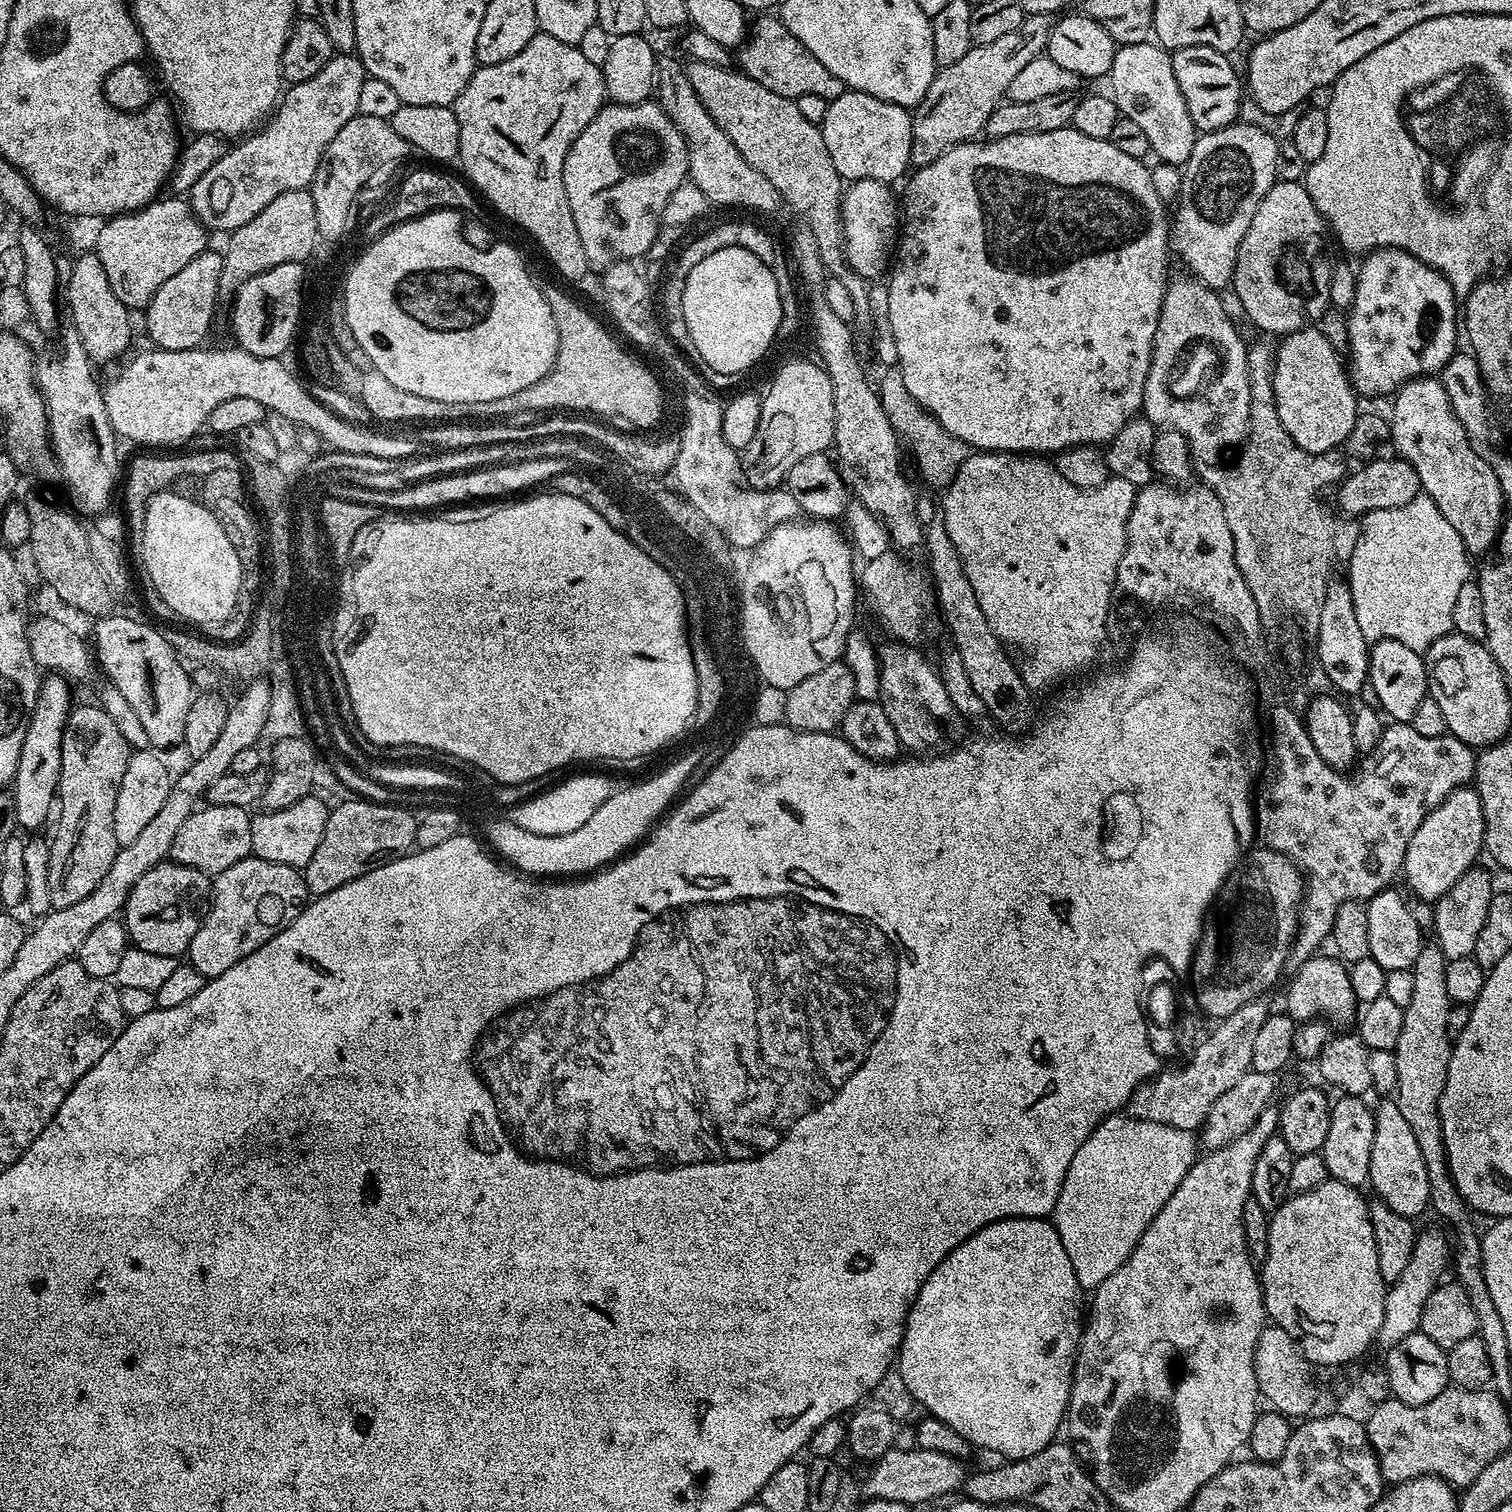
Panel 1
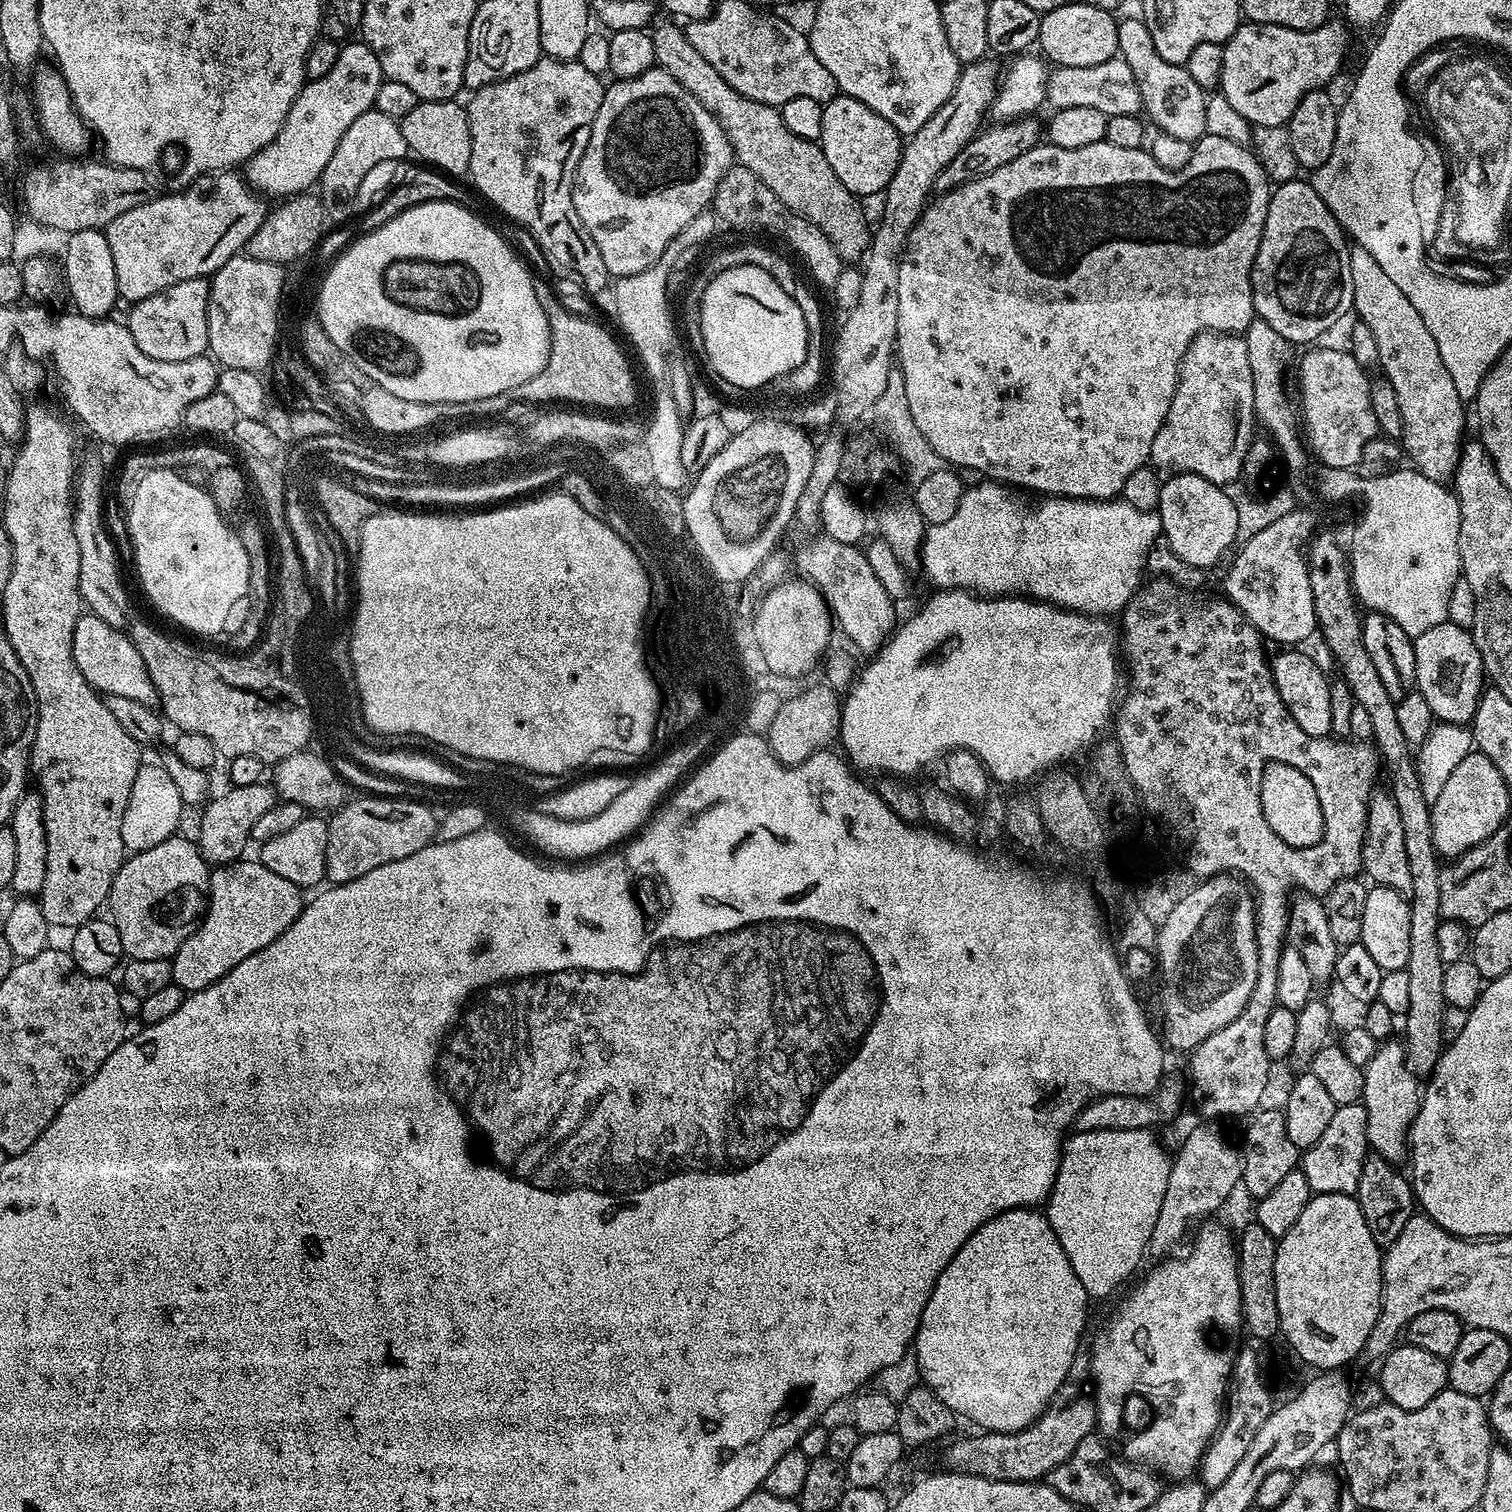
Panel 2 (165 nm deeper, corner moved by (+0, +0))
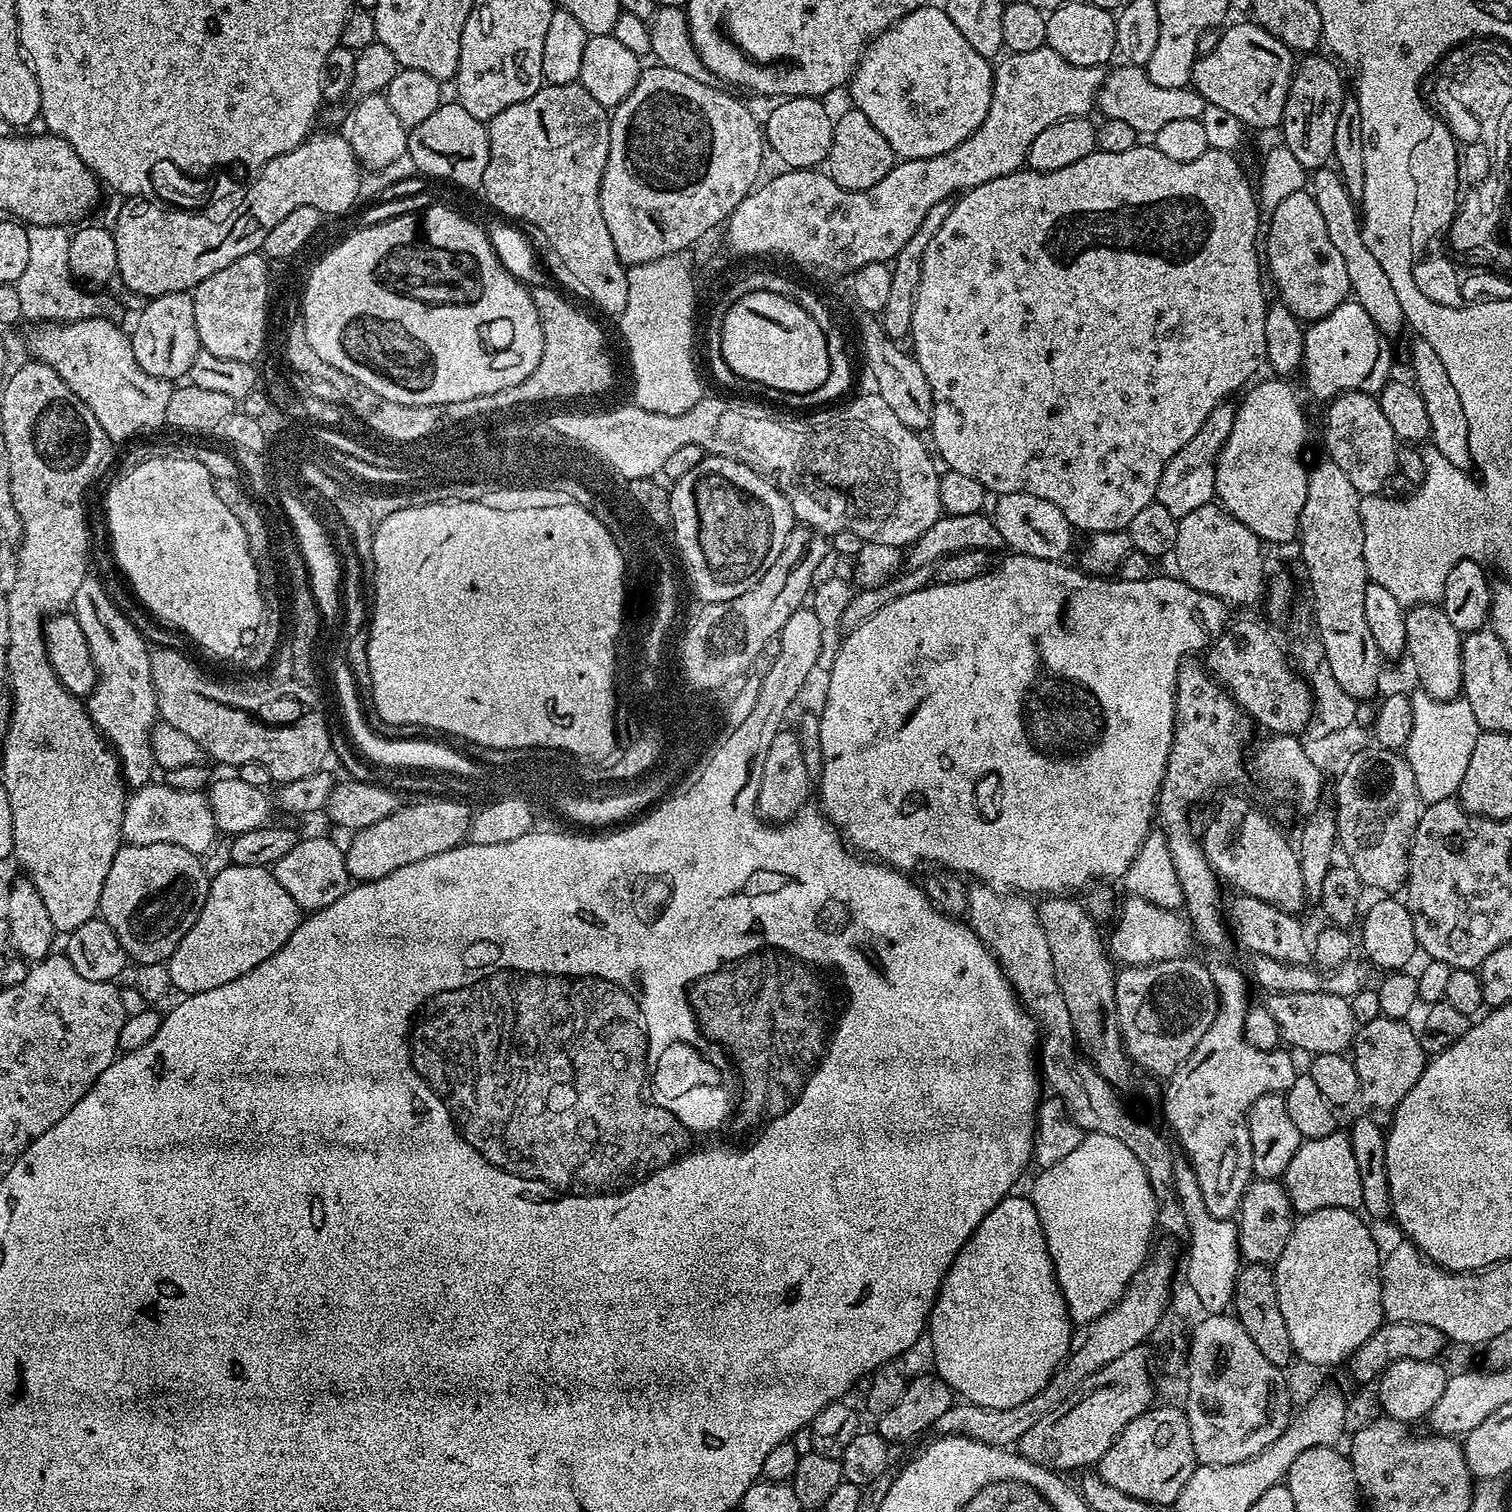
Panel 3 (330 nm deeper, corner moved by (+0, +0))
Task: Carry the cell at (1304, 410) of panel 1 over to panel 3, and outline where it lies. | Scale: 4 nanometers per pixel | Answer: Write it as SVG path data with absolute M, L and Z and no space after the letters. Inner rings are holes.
M1341 392L1339 396L1333 396L1327 405L1328 413L1324 416L1324 444L1328 447L1327 459L1332 460L1350 478L1354 490L1361 494L1376 494L1396 469L1396 450L1398 441L1394 430L1390 430L1390 422L1386 414L1382 414L1382 406L1379 399L1370 392Z

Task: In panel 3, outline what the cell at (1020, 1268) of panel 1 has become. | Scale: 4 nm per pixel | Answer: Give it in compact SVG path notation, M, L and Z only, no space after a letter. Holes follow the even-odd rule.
M1009 1194L974 1230L974 1234L958 1250L946 1278L940 1284L940 1293L936 1296L936 1305L932 1307L932 1313L928 1315L928 1326L926 1333L933 1340L935 1375L942 1377L947 1382L957 1397L963 1398L967 1403L977 1404L983 1408L994 1410L1010 1410L1014 1406L1022 1406L1026 1398L1034 1398L1050 1382L1055 1370L1067 1358L1068 1347L1071 1346L1074 1325L1068 1316L1068 1307L1064 1301L1062 1290L1056 1281L1056 1271L1050 1258L1050 1250L1046 1246L1046 1234L1042 1230L1042 1222L1038 1222L1038 1210L1034 1210L1031 1199L1027 1195L1016 1196Z

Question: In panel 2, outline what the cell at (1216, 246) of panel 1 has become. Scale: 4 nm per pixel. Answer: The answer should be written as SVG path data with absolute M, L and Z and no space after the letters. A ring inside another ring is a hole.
M1207 134L1195 141L1190 162L1186 166L1182 166L1182 170L1171 172L1158 166L1158 162L1154 162L1151 151L1144 148L1122 150L1122 146L1109 144L1105 139L1094 142L1094 146L1078 146L1078 150L1066 150L1062 146L1041 142L1035 148L1026 150L1026 154L1014 158L1014 162L1006 162L1006 166L998 166L998 170L994 170L994 174L986 174L982 178L959 184L957 188L951 188L949 192L937 195L918 218L914 230L910 230L898 266L898 330L896 331L894 352L898 357L898 367L905 378L906 397L907 403L910 405L911 417L914 418L915 425L921 430L923 437L941 456L945 465L955 466L957 469L973 468L980 472L981 477L1011 486L1013 489L1029 488L1032 492L1041 492L1039 495L1044 498L1069 496L1075 500L1117 499L1123 493L1126 478L1130 474L1134 474L1134 470L1145 467L1149 463L1154 446L1154 434L1158 434L1158 430L1170 410L1176 383L1180 380L1178 371L1180 359L1186 354L1190 342L1200 332L1243 334L1250 326L1253 317L1256 316L1252 301L1252 267L1254 258L1258 254L1258 246L1266 222L1269 195L1270 181L1251 147L1232 142L1227 138Z

